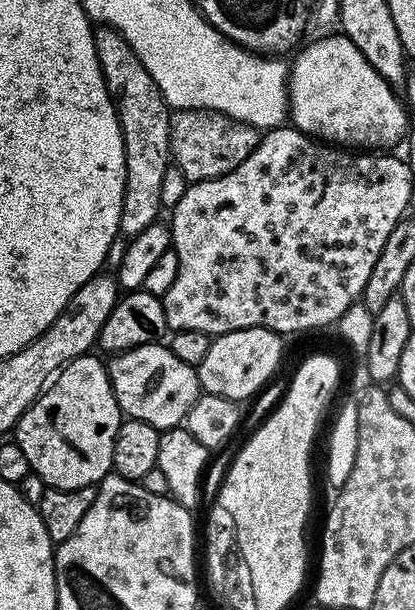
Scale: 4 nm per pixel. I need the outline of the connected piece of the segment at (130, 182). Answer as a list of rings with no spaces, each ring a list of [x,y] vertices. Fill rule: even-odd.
[[[102,24],[96,25],[94,32],[97,60],[101,64],[107,91],[119,117],[121,136],[125,144],[125,196],[121,204],[119,233],[123,236],[132,236],[144,232],[145,228],[156,222],[160,217],[159,210],[164,209],[161,200],[161,179],[164,178],[168,166],[172,165],[171,145],[169,144],[172,111],[161,96],[153,76],[149,76],[149,72],[145,72],[145,64],[141,64],[141,60],[137,60],[137,52],[133,52],[133,48],[129,48],[125,36],[121,36],[121,32],[117,32],[112,26]]]

